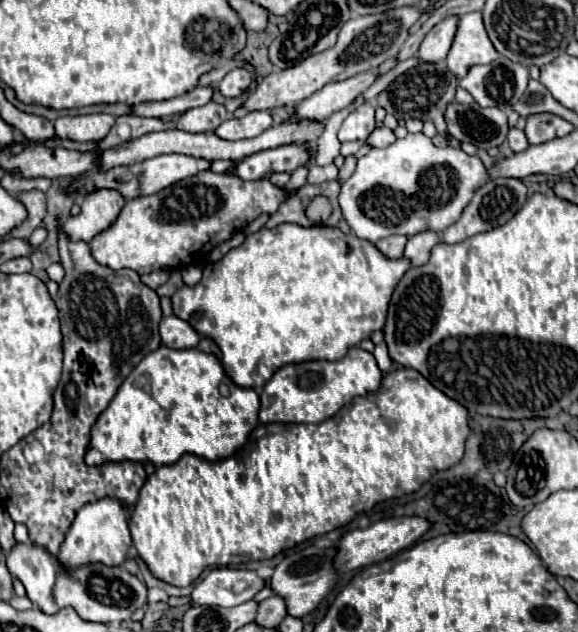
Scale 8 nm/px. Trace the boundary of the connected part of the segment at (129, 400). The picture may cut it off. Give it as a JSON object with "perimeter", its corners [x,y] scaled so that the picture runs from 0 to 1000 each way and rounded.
{"perimeter":[[[273,549],[256,559],[215,600],[204,612],[190,641],[176,650],[176,657],[159,672],[156,701],[145,720],[149,736],[180,736],[180,733],[208,733],[208,729],[235,729],[235,733],[263,733],[270,739],[304,733],[311,720],[346,720],[353,726],[384,726],[401,720],[412,707],[422,704],[429,685],[446,672],[446,625],[439,616],[408,612],[401,606],[401,625],[384,628],[381,609],[391,603],[391,590],[381,571],[370,562],[349,559],[343,552],[291,552]]]}

